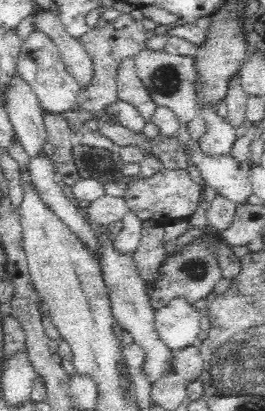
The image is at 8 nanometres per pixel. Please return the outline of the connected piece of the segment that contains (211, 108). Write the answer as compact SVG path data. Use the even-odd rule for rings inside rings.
M205 103L198 107L198 117L205 123L204 133L199 142L200 148L208 154L230 152L236 137L236 128L227 117L220 117L215 104Z

